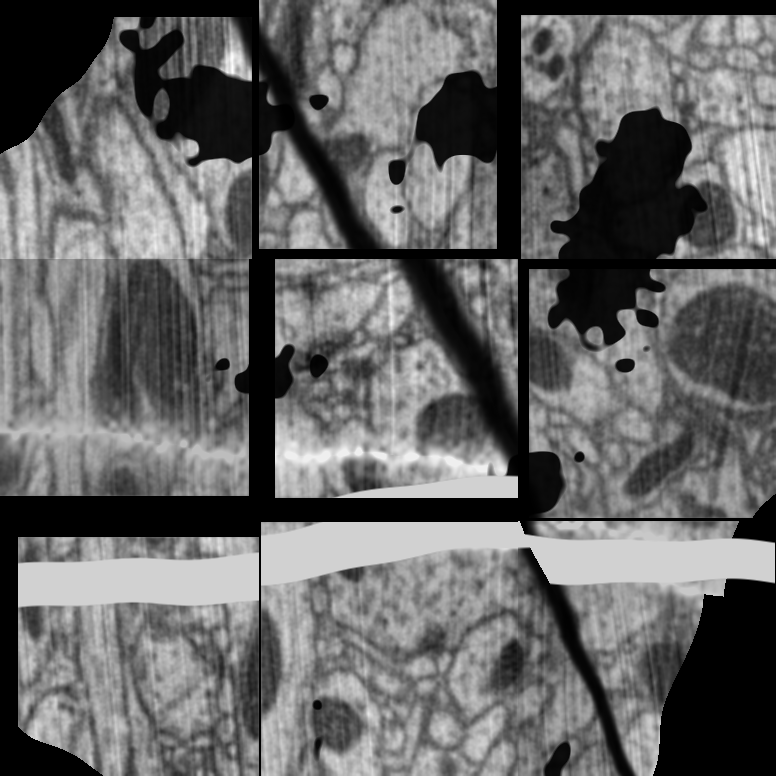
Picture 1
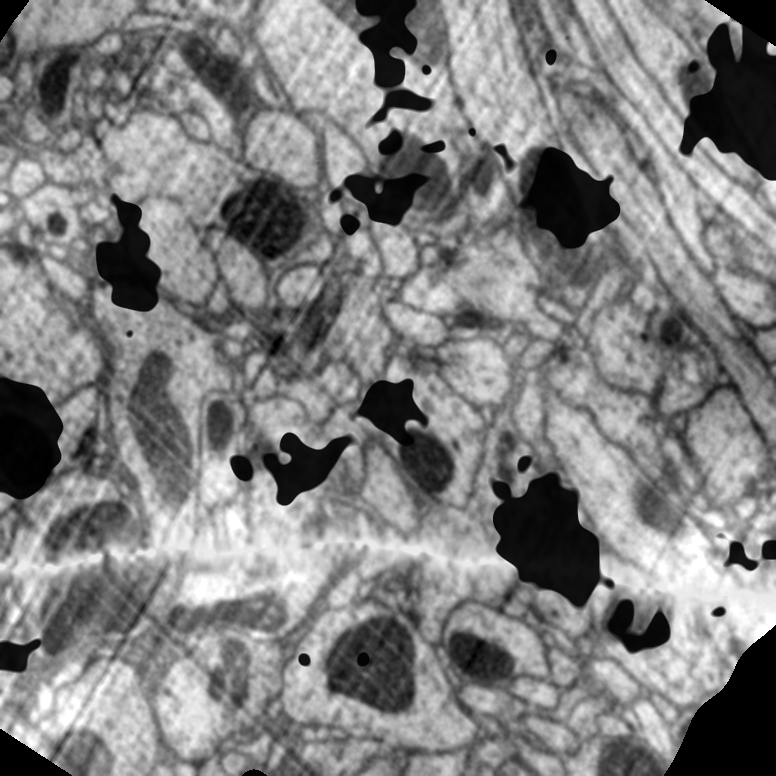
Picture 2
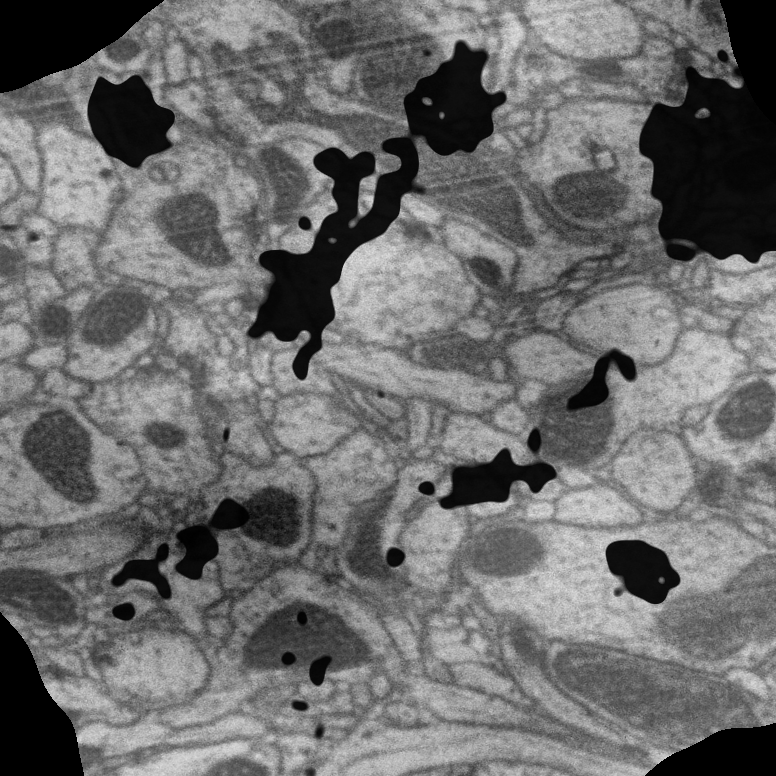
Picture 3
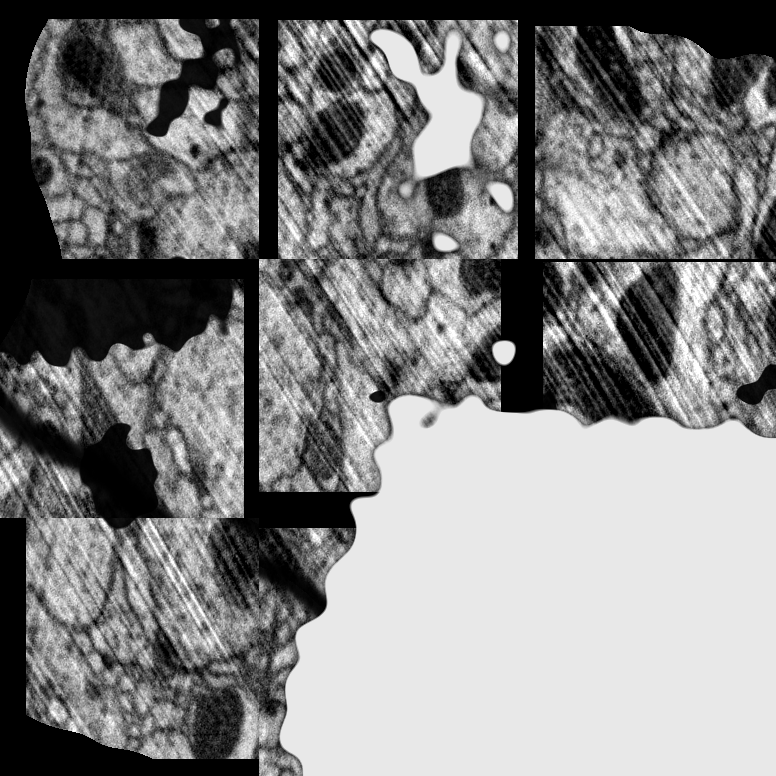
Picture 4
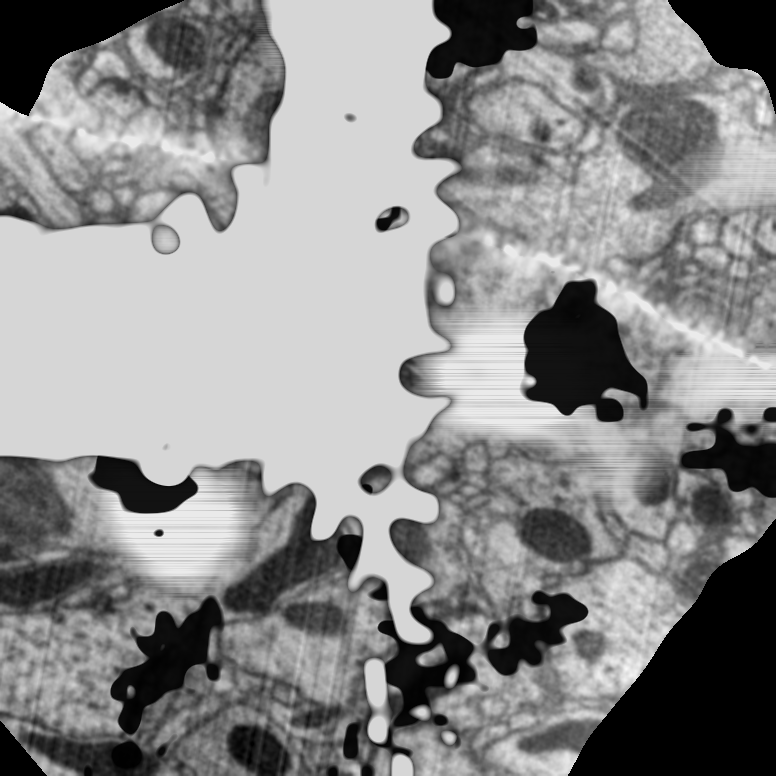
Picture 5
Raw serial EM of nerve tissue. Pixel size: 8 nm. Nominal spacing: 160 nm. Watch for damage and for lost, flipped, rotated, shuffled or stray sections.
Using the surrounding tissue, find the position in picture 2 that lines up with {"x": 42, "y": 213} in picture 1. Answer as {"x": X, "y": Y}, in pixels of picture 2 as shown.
{"x": 568, "y": 35}

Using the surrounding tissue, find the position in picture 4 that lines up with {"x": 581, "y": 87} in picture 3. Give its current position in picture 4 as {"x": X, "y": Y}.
{"x": 131, "y": 548}

